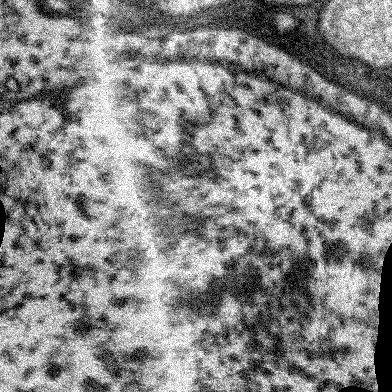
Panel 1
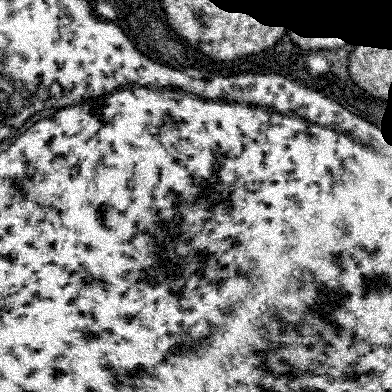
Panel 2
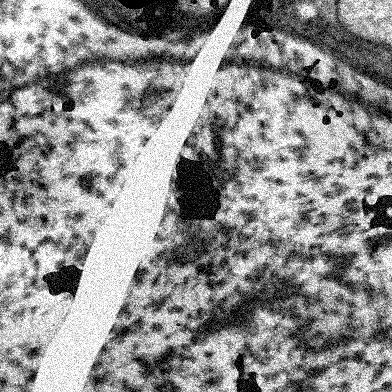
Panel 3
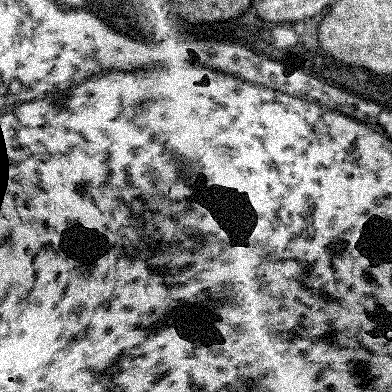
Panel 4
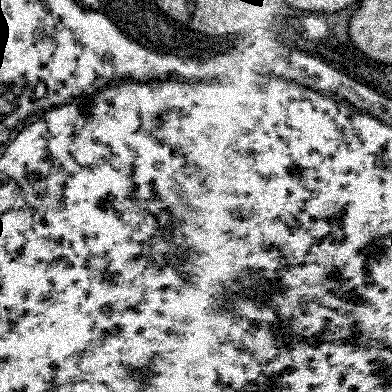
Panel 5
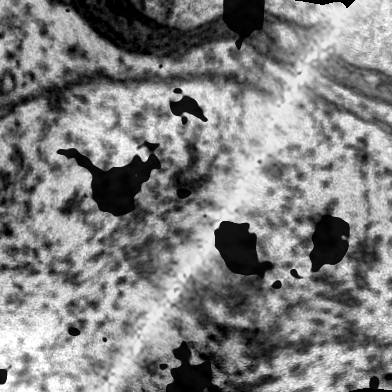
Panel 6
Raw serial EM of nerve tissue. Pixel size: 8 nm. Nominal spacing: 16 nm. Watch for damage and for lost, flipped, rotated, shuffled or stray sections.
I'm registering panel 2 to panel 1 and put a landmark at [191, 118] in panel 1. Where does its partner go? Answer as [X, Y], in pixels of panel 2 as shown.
[224, 151]

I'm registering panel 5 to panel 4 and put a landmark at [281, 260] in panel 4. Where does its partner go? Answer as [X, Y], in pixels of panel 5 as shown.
[300, 264]

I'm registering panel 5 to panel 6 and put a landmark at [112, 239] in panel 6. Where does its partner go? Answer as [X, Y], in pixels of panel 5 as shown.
[151, 243]

